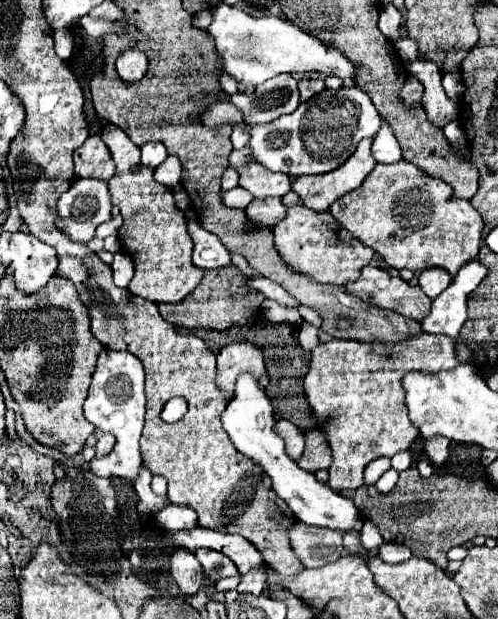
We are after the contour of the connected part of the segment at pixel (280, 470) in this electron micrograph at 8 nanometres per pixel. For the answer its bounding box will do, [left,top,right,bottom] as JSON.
[221,374,363,534]

